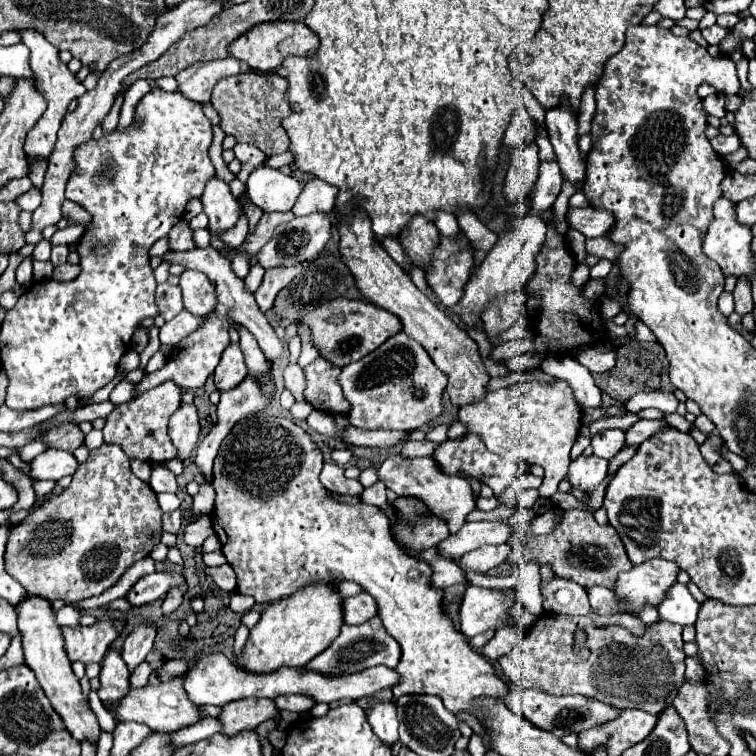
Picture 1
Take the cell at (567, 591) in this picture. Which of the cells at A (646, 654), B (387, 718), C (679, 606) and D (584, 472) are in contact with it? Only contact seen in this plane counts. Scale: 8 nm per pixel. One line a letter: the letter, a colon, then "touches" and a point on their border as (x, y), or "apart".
A: touches (568, 614)
B: apart
C: apart
D: apart

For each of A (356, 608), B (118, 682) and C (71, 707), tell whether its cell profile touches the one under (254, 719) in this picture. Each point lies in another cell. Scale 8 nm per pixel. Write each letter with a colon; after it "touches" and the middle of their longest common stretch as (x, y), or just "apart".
A: apart
B: apart
C: apart

